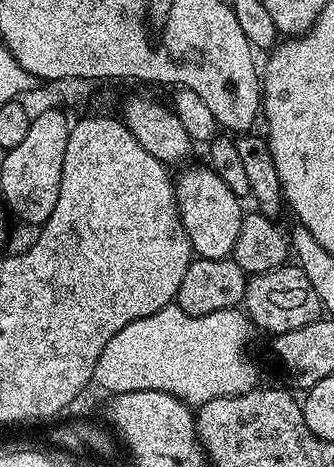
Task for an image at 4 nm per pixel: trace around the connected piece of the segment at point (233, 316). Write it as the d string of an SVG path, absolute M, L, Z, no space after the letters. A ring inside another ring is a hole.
M172 304L153 312L153 316L145 316L141 320L133 320L133 324L125 324L109 344L105 344L105 352L97 360L94 385L108 390L108 395L137 392L138 390L156 390L172 394L180 398L192 408L204 406L214 398L227 398L231 394L247 394L260 385L259 370L247 351L251 342L252 323L242 309L209 312L205 316L189 316L178 306Z

